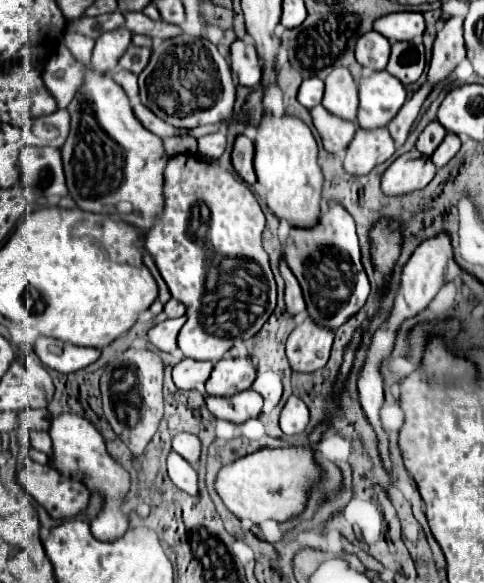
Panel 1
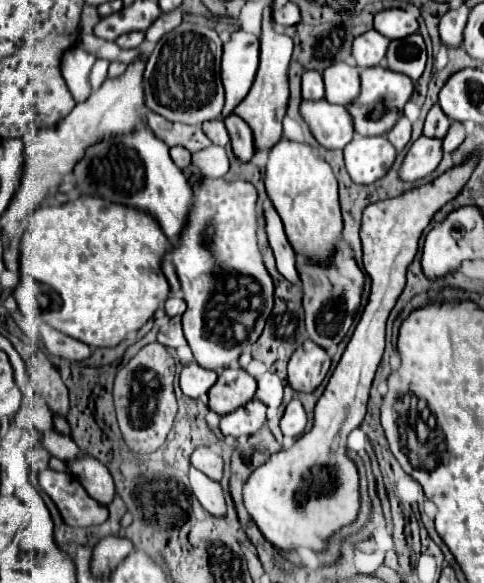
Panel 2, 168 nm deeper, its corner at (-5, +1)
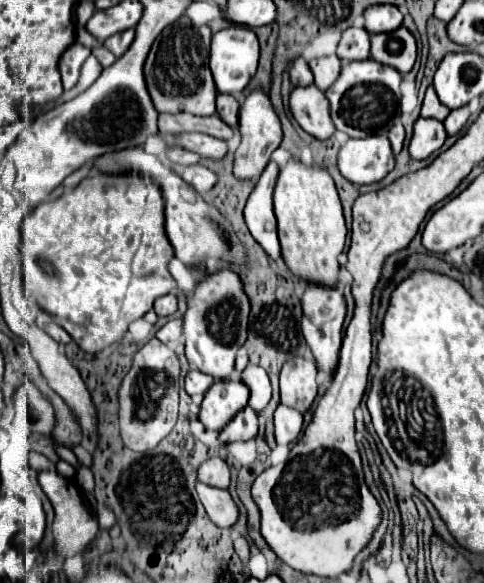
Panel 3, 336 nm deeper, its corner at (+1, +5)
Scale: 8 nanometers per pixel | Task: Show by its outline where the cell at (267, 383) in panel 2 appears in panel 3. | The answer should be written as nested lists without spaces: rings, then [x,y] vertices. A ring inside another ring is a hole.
[[[247,366],[241,372],[241,380],[251,390],[249,406],[255,408],[257,412],[261,412],[269,404],[269,400],[271,400],[271,382],[269,382],[267,372],[261,366]]]

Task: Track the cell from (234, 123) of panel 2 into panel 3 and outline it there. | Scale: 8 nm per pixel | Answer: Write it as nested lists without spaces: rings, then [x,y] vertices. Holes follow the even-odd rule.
[[[217,94],[217,114],[221,116],[221,120],[225,124],[229,124],[231,128],[237,130],[237,126],[239,126],[239,118],[237,118],[239,102],[237,102],[237,98],[227,96],[227,94]]]

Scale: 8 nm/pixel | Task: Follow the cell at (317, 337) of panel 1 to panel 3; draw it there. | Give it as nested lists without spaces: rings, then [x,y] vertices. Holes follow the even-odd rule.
[[[295,356],[281,368],[281,404],[305,412],[317,396],[317,364],[315,360]]]

